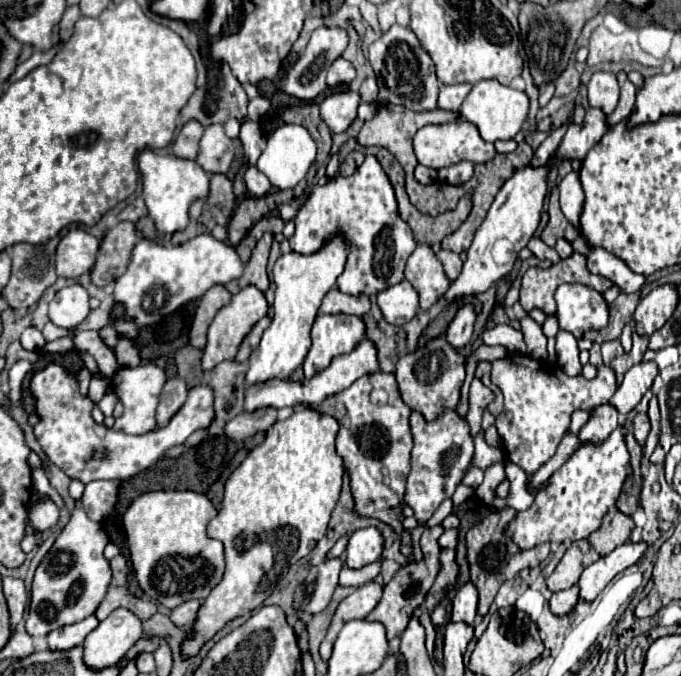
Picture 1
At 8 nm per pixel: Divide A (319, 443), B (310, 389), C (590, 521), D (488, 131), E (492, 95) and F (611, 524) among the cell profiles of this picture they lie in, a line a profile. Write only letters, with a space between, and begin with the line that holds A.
A
B
C
D E
F

